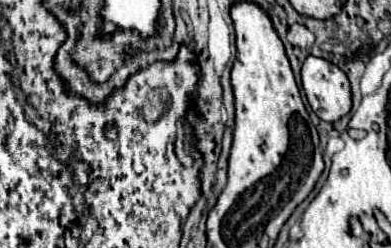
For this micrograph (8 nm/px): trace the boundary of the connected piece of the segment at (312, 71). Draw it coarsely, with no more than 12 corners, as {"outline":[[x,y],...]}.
{"outline":[[310,55],[302,87],[320,119],[350,111],[350,83],[334,63]]}

